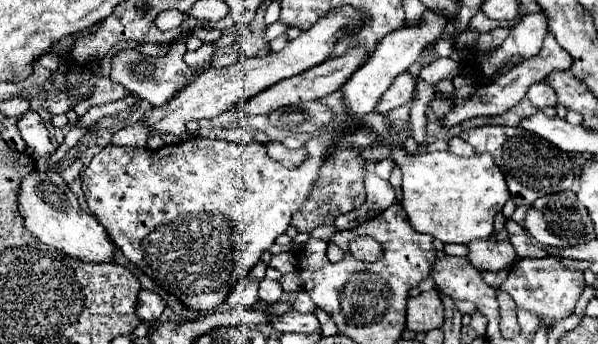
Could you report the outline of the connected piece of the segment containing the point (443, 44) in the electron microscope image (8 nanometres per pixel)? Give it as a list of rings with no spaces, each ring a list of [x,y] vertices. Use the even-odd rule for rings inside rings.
[[[446,36],[446,38],[440,38],[436,42],[436,54],[440,56],[450,56],[454,52],[454,38],[452,36]]]

